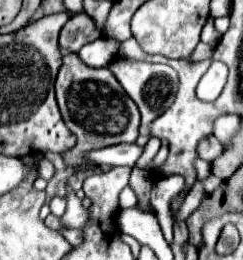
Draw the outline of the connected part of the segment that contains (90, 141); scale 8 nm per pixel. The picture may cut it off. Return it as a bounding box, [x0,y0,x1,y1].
[55,53,139,165]

